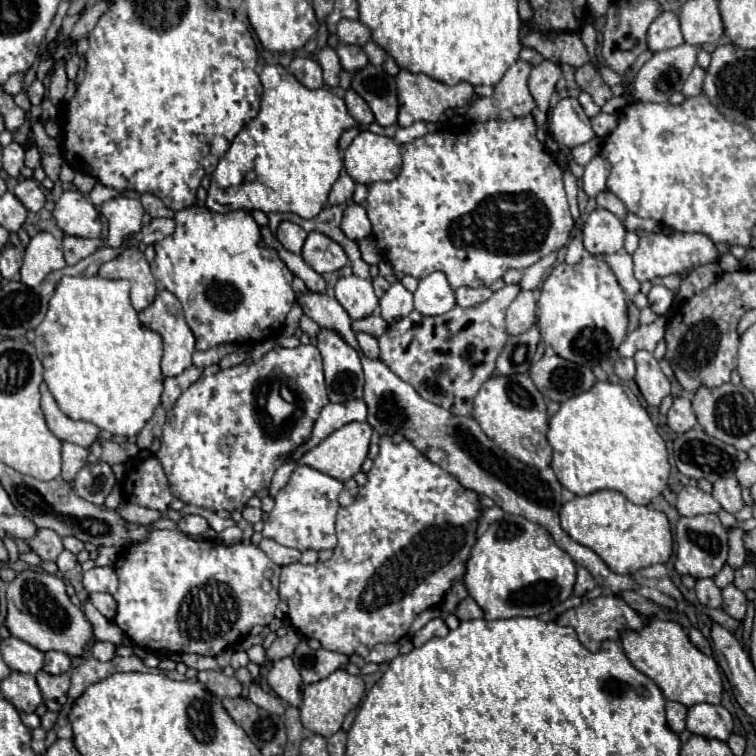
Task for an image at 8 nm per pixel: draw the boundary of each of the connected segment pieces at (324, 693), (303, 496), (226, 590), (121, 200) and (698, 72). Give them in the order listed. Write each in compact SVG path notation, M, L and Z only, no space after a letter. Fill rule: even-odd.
M337 670L331 676L327 676L325 680L305 686L303 704L301 704L301 722L307 730L311 730L323 738L329 738L341 730L341 724L343 724L347 712L353 710L361 702L363 694L365 694L365 682L361 676L351 676L345 670Z
M299 466L287 486L283 486L275 496L275 508L269 512L269 518L263 528L263 536L271 538L283 546L297 550L331 550L337 544L335 536L335 516L339 506L339 494L343 490L343 482L335 480L311 466Z
M153 530L141 544L125 548L115 562L119 576L117 600L117 626L127 634L131 644L137 644L149 652L195 652L203 656L217 656L225 648L241 642L253 626L267 626L273 620L275 606L279 604L277 586L281 568L269 562L255 544L223 546L213 540L193 540L181 530ZM271 570L271 592L261 590L265 572Z
M127 196L111 198L101 206L101 212L109 222L107 244L111 248L119 248L125 240L129 240L141 230L143 206L137 198L127 198Z
M695 66L693 72L691 72L691 76L687 78L683 90L681 90L683 96L685 96L685 98L699 96L699 94L701 94L701 86L703 86L703 78L705 78L705 70L699 68L699 66Z

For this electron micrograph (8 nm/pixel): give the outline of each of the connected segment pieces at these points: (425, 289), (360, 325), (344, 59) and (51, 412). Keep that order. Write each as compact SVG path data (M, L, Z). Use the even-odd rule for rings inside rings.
M433 272L419 280L415 290L415 310L425 316L441 316L455 306L455 294L443 272Z
M373 312L371 316L367 316L363 320L355 320L351 324L351 328L353 328L353 332L367 332L367 334L373 334L373 338L379 338L387 330L387 322L377 312Z
M339 44L337 46L337 56L341 60L343 70L347 70L347 72L357 72L357 70L361 70L361 66L367 64L367 54L363 52L361 46Z
M45 384L41 386L41 408L43 408L49 430L63 442L73 442L73 444L89 448L97 440L97 436L101 432L95 424L77 422L77 420L71 420L69 416L65 416L59 410L55 398L51 396L51 392L47 390Z

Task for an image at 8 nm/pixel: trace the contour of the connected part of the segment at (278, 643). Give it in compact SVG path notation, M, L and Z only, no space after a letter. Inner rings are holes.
M289 628L285 636L277 638L269 648L267 648L267 658L269 660L281 660L285 656L291 656L295 652L295 646L301 642L301 634L295 628Z

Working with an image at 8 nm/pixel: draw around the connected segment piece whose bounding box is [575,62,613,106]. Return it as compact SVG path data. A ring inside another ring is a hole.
M587 62L587 64L583 64L583 66L579 66L575 70L575 82L579 84L581 90L591 94L591 98L593 98L593 102L597 106L603 106L609 98L613 98L611 88L605 84L605 80L601 78L599 70L591 62Z

